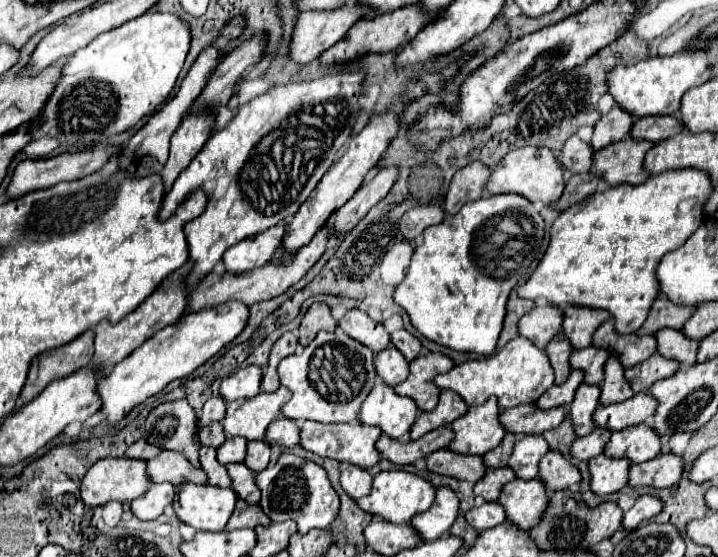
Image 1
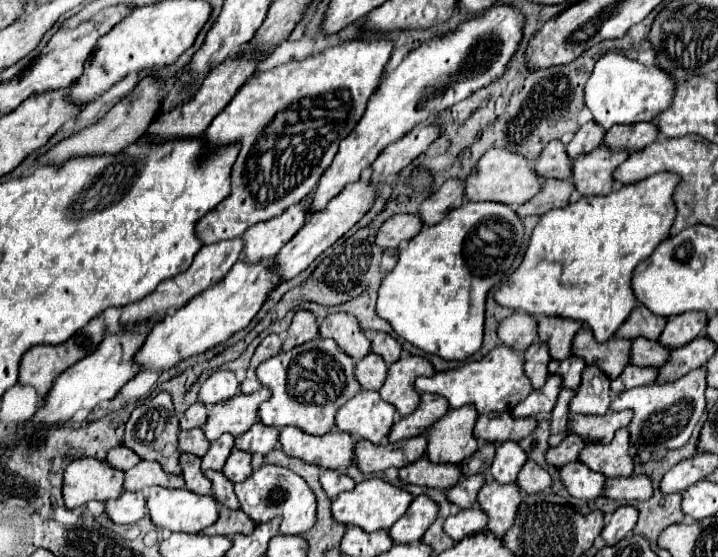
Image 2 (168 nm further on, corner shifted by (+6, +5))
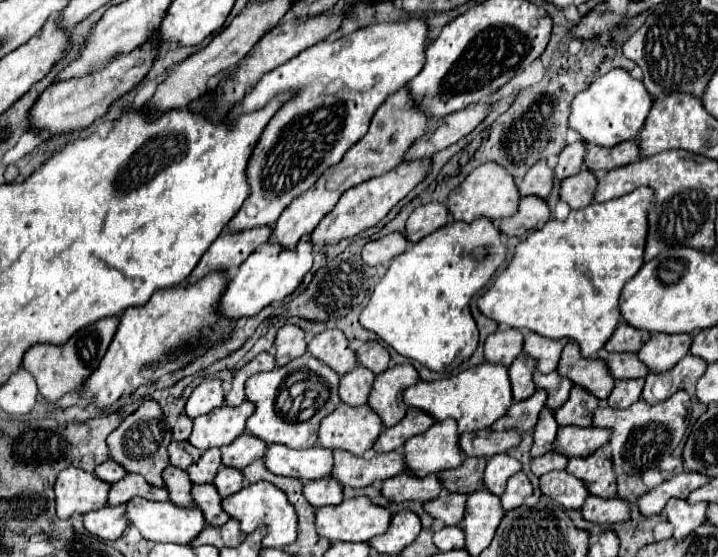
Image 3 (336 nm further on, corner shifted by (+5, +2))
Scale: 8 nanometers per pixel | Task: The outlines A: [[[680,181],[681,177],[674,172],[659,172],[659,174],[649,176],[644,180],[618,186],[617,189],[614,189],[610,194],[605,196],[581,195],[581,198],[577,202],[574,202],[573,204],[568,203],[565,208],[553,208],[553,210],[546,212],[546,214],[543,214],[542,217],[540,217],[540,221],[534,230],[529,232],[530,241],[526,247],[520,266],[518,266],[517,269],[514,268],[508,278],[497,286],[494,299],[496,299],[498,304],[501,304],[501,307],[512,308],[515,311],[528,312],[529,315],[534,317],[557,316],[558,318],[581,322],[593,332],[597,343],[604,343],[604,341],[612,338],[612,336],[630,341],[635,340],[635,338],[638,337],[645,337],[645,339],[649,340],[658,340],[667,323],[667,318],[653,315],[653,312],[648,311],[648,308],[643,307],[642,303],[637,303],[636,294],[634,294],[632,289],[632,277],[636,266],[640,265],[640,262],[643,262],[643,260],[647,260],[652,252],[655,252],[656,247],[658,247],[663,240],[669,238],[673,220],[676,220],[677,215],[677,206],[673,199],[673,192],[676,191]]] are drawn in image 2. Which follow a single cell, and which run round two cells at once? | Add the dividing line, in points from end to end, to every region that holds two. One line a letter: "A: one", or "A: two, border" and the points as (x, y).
A: two, border (637, 303), (626, 319), (614, 335)

